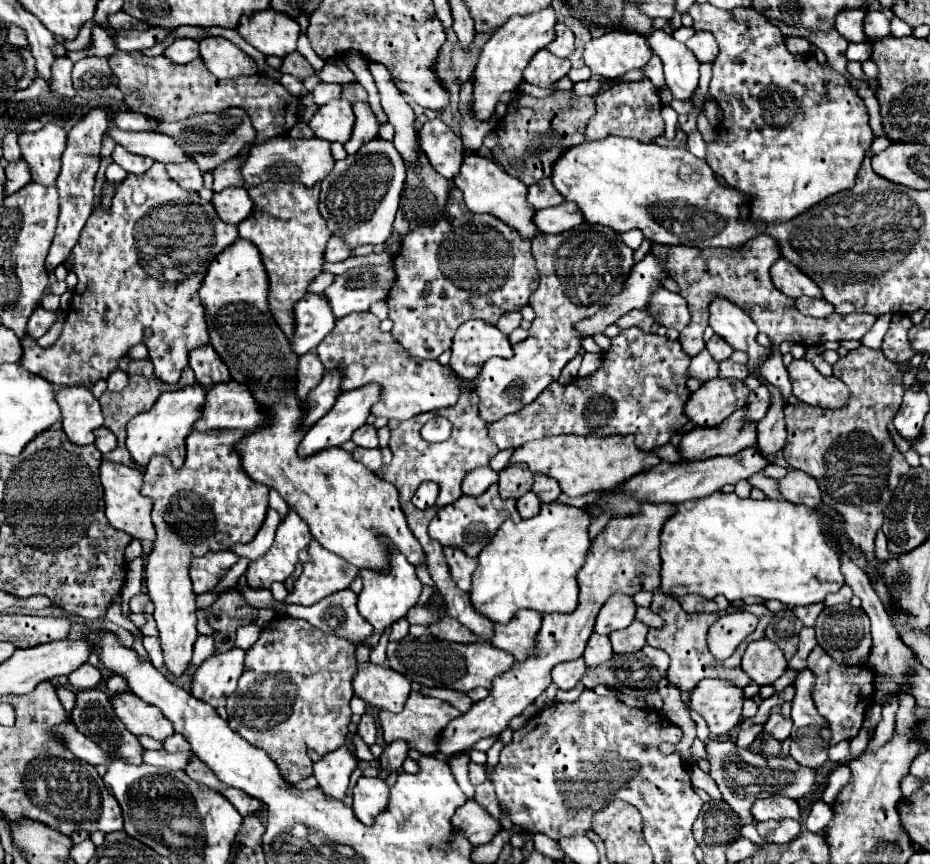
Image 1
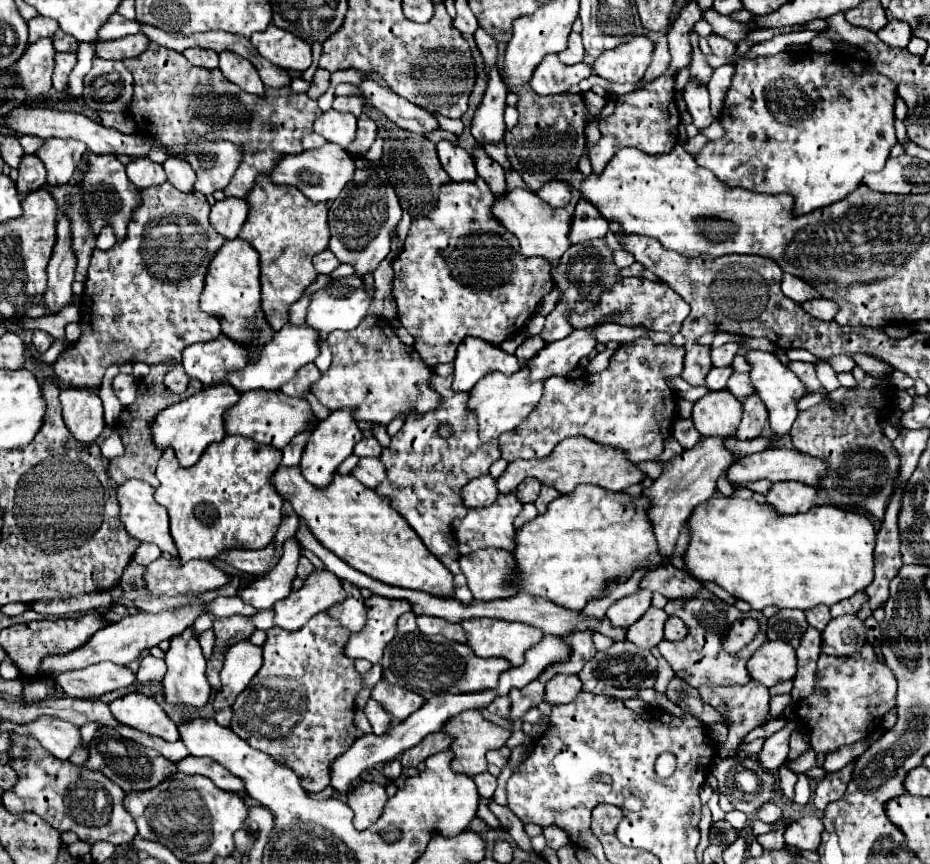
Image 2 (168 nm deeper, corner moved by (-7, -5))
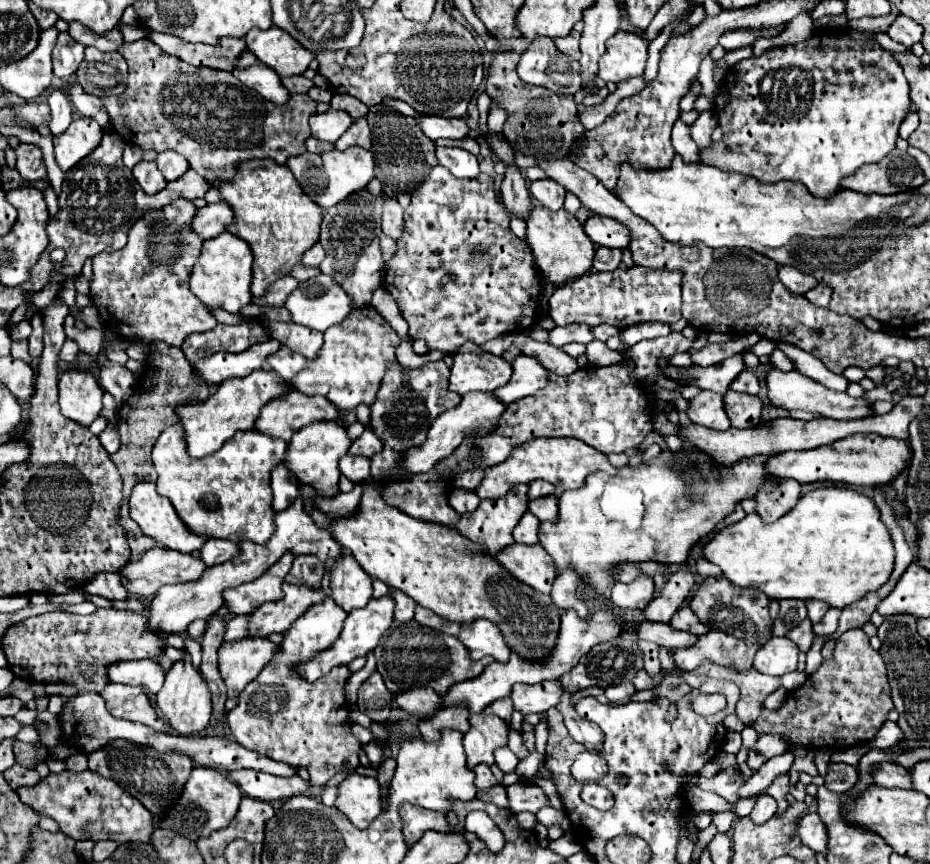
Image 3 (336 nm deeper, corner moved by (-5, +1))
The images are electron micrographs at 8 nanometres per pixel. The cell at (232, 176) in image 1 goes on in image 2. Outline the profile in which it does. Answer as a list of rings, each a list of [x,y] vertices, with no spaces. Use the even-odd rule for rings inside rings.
[[[153,42],[145,54],[123,60],[123,64],[135,78],[129,114],[137,122],[137,132],[145,134],[147,122],[149,134],[157,136],[173,152],[181,152],[193,134],[205,136],[207,140],[217,140],[217,136],[221,136],[243,146],[243,160],[233,180],[223,190],[225,196],[245,198],[257,176],[267,176],[271,172],[273,160],[277,160],[281,152],[303,152],[301,138],[313,132],[313,122],[321,114],[315,100],[307,94],[295,94],[289,86],[267,88],[265,96],[253,96],[241,92],[241,88],[227,80],[215,80],[219,78],[219,68],[197,68],[189,64],[183,54]]]

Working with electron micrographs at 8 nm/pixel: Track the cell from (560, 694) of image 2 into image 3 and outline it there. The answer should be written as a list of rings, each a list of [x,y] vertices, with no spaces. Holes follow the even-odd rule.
[[[543,680],[531,686],[519,684],[519,686],[513,686],[513,692],[511,692],[513,708],[519,710],[523,716],[533,712],[537,714],[547,712],[559,702],[561,696],[563,696],[563,688],[559,686],[557,680]]]

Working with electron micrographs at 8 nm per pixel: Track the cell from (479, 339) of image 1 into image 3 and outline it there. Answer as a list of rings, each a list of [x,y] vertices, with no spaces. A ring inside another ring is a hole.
[[[465,342],[457,354],[453,356],[455,364],[451,368],[451,378],[449,378],[449,390],[457,392],[457,394],[467,394],[467,392],[493,392],[495,388],[503,386],[509,382],[511,378],[511,364],[507,360],[503,360],[501,356],[493,356],[493,354],[485,354],[477,344],[473,342]]]

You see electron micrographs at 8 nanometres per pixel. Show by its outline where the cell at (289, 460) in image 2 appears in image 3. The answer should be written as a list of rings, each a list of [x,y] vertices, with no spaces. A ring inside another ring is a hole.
[[[279,464],[271,474],[271,488],[273,488],[273,510],[281,512],[299,496],[299,488],[295,478],[291,478],[291,472]]]

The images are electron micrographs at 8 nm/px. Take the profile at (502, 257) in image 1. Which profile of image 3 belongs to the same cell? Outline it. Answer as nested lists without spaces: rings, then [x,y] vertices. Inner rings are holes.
[[[435,166],[429,172],[427,180],[413,190],[411,204],[403,212],[403,234],[397,240],[397,252],[385,262],[383,286],[395,298],[395,302],[397,302],[405,322],[409,324],[409,336],[413,340],[423,338],[431,350],[447,350],[447,352],[457,350],[467,340],[477,342],[477,344],[485,344],[487,340],[503,336],[503,334],[529,330],[535,324],[535,320],[537,320],[537,306],[539,306],[539,294],[541,294],[541,278],[537,274],[535,260],[533,260],[531,252],[527,250],[527,244],[523,240],[519,240],[511,232],[511,228],[509,228],[509,214],[499,204],[499,198],[497,198],[495,186],[493,186],[493,178],[489,174],[479,174],[473,180],[461,180],[461,178],[455,178],[453,174],[449,174],[449,170],[443,170],[443,166]]]

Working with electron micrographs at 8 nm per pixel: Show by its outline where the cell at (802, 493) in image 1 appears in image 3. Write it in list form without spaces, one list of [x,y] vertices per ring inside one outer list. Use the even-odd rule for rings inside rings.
[[[779,480],[779,486],[773,488],[773,492],[759,492],[755,496],[757,508],[755,514],[761,516],[763,522],[775,522],[777,518],[785,516],[789,510],[795,508],[795,504],[801,498],[801,486],[795,480]]]

